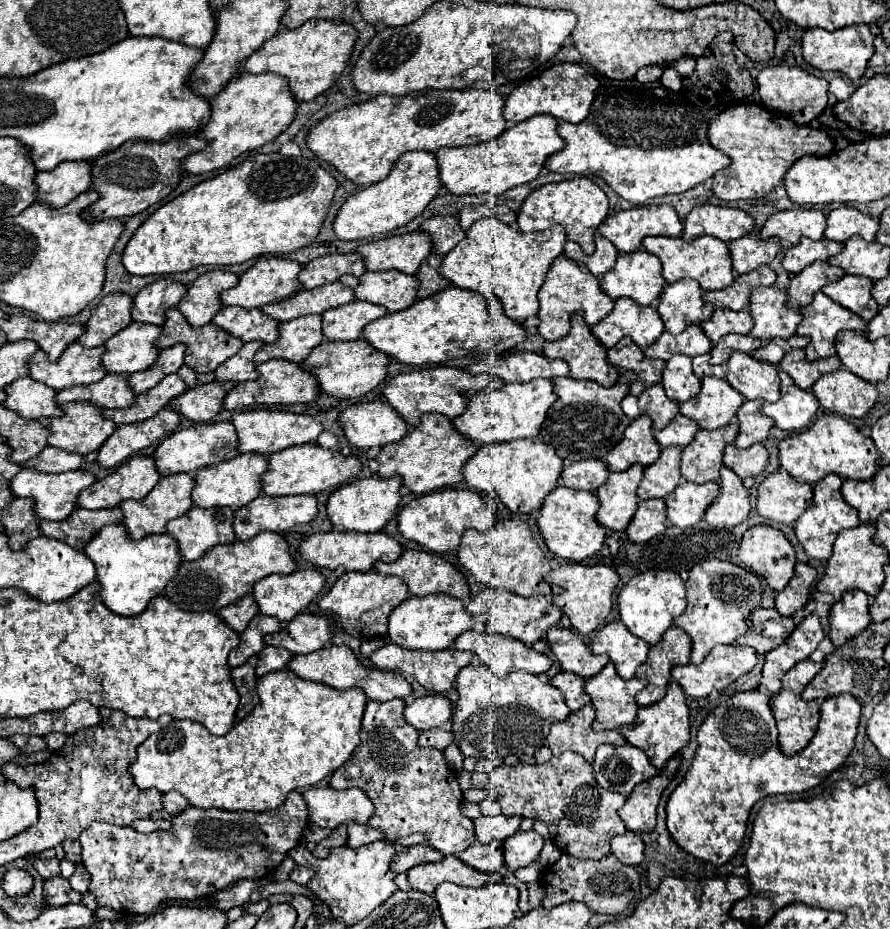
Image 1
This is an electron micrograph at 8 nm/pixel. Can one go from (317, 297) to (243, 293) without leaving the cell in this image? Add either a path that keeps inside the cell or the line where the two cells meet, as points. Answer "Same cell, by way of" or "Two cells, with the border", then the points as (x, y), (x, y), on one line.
Two cells, with the border (262, 309), (266, 304), (281, 302), (286, 300), (286, 298), (291, 298), (303, 289)

